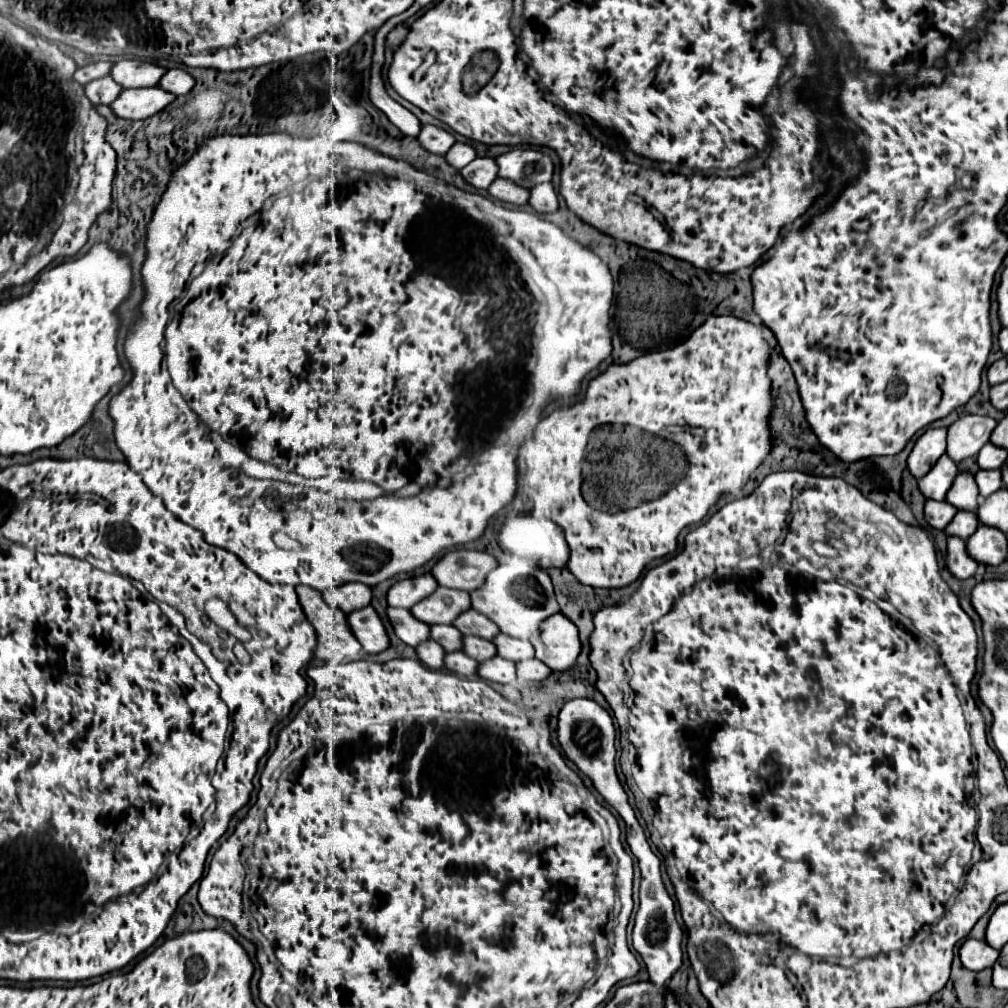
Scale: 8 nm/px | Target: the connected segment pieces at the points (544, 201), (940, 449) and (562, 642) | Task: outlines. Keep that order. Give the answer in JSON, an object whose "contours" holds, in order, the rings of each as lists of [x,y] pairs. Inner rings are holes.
{"contours":[[[[543,183],[539,187],[533,187],[531,197],[529,197],[529,205],[537,213],[553,213],[553,211],[557,211],[557,193],[555,193],[553,185]]],[[[927,429],[917,441],[915,447],[907,459],[907,467],[915,479],[921,479],[931,471],[931,467],[937,463],[937,459],[945,453],[945,439],[947,429]]],[[[563,613],[547,617],[531,641],[533,639],[535,657],[551,671],[565,671],[577,663],[581,653],[579,631]]]]}

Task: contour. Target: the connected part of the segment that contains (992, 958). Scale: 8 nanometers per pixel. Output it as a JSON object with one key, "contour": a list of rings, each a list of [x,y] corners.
{"contour":[[[967,939],[959,949],[961,963],[969,971],[983,971],[987,967],[993,967],[997,961],[997,955],[999,951],[989,947],[985,941],[977,941],[977,939]]]}

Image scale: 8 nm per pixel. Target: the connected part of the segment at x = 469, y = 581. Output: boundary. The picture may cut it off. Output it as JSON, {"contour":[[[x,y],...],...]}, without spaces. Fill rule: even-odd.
{"contour":[[[457,549],[445,553],[431,569],[437,585],[461,591],[475,591],[483,585],[483,579],[489,571],[497,567],[497,561],[489,553]]]}

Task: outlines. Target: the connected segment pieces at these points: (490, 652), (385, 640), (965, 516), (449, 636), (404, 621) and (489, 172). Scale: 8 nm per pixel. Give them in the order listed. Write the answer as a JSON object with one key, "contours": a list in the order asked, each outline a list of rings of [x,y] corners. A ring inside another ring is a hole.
{"contours":[[[[467,635],[467,637],[463,637],[463,653],[467,653],[471,659],[481,663],[481,661],[487,661],[487,659],[495,657],[495,647],[487,639]]],[[[371,605],[347,615],[347,625],[365,653],[381,653],[389,647],[389,637],[385,633],[383,621]]],[[[959,511],[953,521],[945,527],[945,535],[947,537],[959,537],[963,541],[969,539],[969,535],[979,527],[979,521],[975,519],[975,513],[967,513],[967,511]]],[[[435,625],[435,627],[431,627],[431,639],[435,643],[439,643],[449,653],[461,649],[461,633],[453,625]]],[[[387,607],[387,619],[393,625],[395,635],[411,647],[417,647],[419,643],[429,639],[429,627],[425,623],[419,623],[407,609],[395,609]]],[[[477,157],[469,163],[467,169],[461,171],[463,179],[475,189],[487,189],[489,183],[497,177],[497,163],[491,157]]]]}

